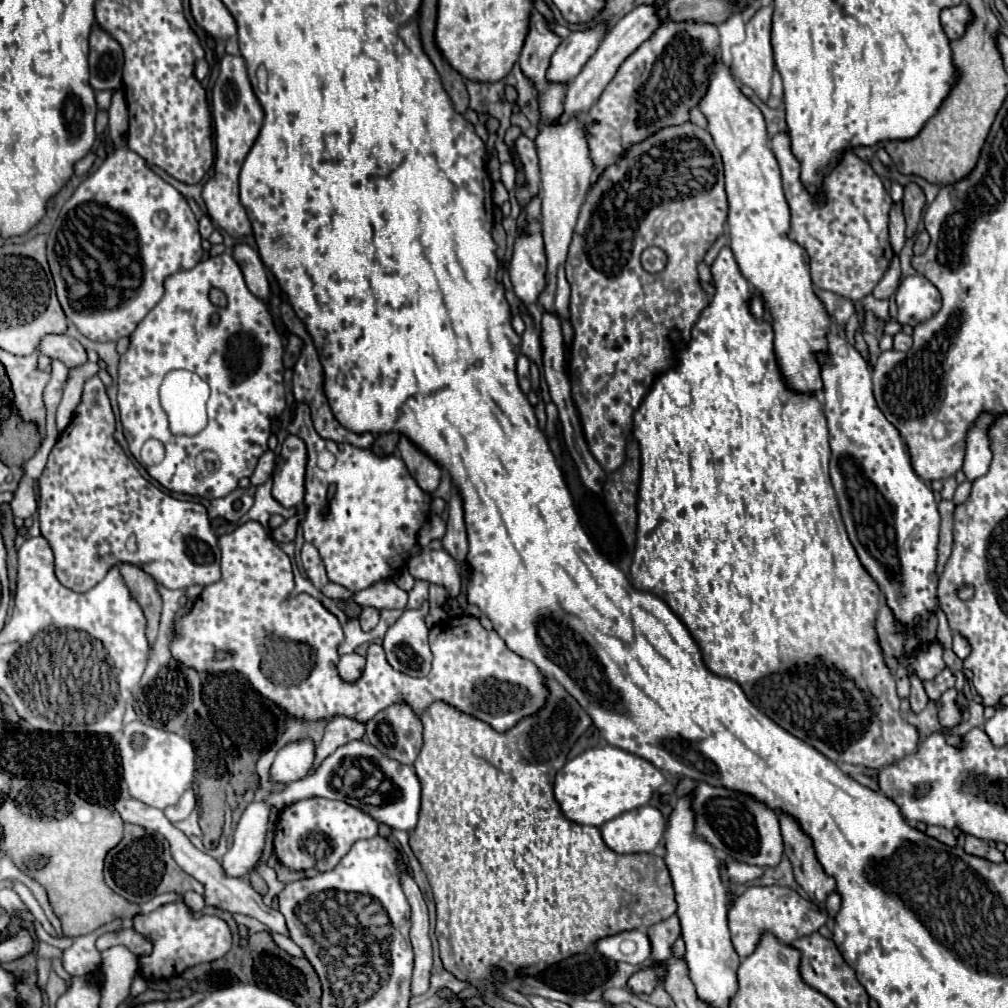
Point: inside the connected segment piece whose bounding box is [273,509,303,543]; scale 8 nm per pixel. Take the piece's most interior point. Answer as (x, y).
(286, 533)

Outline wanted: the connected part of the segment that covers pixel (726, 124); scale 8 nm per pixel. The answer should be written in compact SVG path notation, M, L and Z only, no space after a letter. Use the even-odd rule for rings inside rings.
M719 63L709 75L709 93L699 109L709 121L715 147L723 157L725 191L729 199L729 241L743 277L759 291L775 331L775 355L787 387L795 393L817 393L823 389L817 353L829 353L827 335L831 317L815 295L809 275L809 255L789 239L789 205L779 177L779 165L769 149L761 111L739 91L729 69Z

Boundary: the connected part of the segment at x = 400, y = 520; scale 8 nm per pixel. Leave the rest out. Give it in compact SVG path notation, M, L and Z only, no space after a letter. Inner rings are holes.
M299 403L297 411L295 411L295 419L289 423L287 433L301 437L307 445L307 473L305 473L305 499L303 499L305 519L301 521L301 529L303 529L305 541L317 547L317 551L325 563L329 581L343 585L349 591L359 591L359 589L367 589L379 581L393 579L399 573L399 565L407 565L407 561L409 561L411 549L417 543L419 529L429 515L431 497L419 489L419 485L409 475L405 463L399 457L395 457L395 455L375 457L371 451L351 447L349 443L333 443L333 441L321 439L313 429L313 423L309 417L309 407L305 403ZM323 449L335 455L335 465L327 471L317 465L317 455ZM333 483L335 483L335 493L329 499L329 487ZM323 507L327 509L325 515L321 513Z

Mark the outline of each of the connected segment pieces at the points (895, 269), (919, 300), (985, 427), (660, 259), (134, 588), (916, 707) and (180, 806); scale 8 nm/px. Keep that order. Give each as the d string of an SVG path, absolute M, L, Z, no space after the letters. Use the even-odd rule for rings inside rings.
M895 257L895 259L891 261L891 265L889 265L889 269L887 269L883 281L881 281L881 285L879 285L877 289L874 289L872 294L877 299L888 299L895 293L897 285L899 285L899 277L901 277L899 257Z
M915 275L901 281L897 293L897 321L901 325L917 327L941 309L941 293L925 277Z
M983 411L967 431L967 449L965 449L965 463L963 473L967 481L975 481L989 471L993 451L991 451L991 437L989 431L993 423L999 419L999 413Z
M647 247L641 253L641 265L649 273L659 273L667 265L667 253L663 249L659 249L659 247Z
M119 565L119 571L133 599L141 605L145 613L145 619L147 619L145 633L147 633L149 645L153 645L159 633L159 615L161 615L161 597L157 593L157 583L147 573L141 573L141 569L133 565Z
M911 675L911 695L909 695L909 703L911 703L911 711L913 713L921 713L927 707L927 703L929 703L929 697L927 697L927 693L923 689L923 683L915 675Z
M187 789L187 791L181 795L181 799L179 799L177 805L165 809L165 815L167 815L167 819L169 819L171 823L177 823L177 821L187 819L189 813L195 809L195 805L197 805L195 791L193 791L193 789Z

